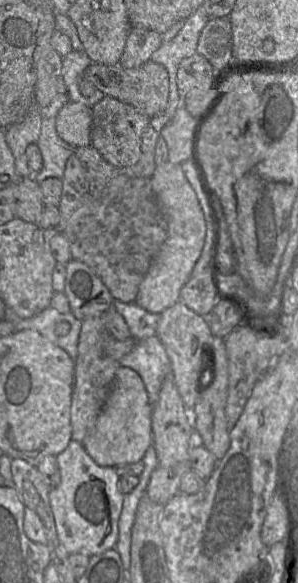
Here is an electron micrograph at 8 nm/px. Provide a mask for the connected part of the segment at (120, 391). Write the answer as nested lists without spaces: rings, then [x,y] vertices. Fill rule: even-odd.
[[[120,365],[103,408],[81,442],[88,455],[102,467],[141,461],[153,444],[152,407],[139,374]]]

